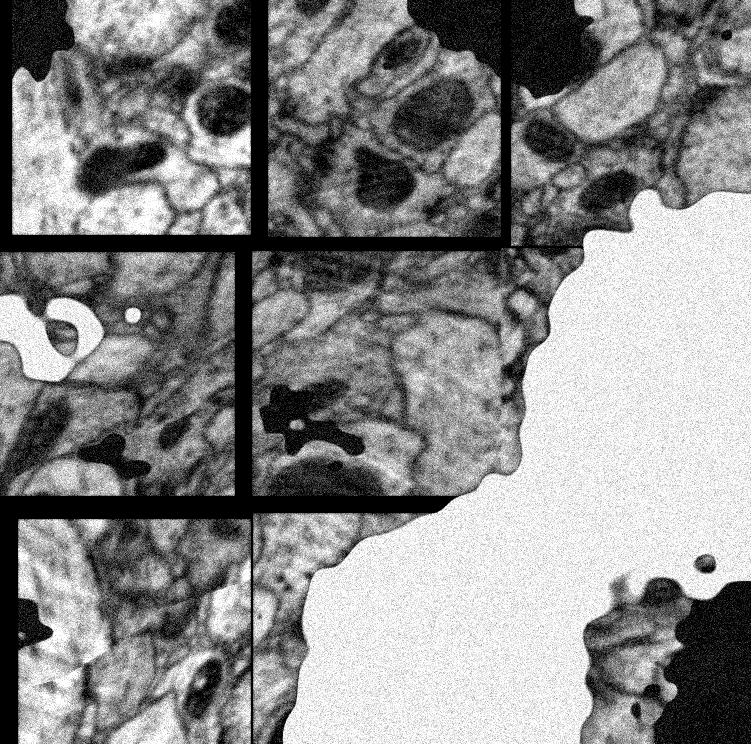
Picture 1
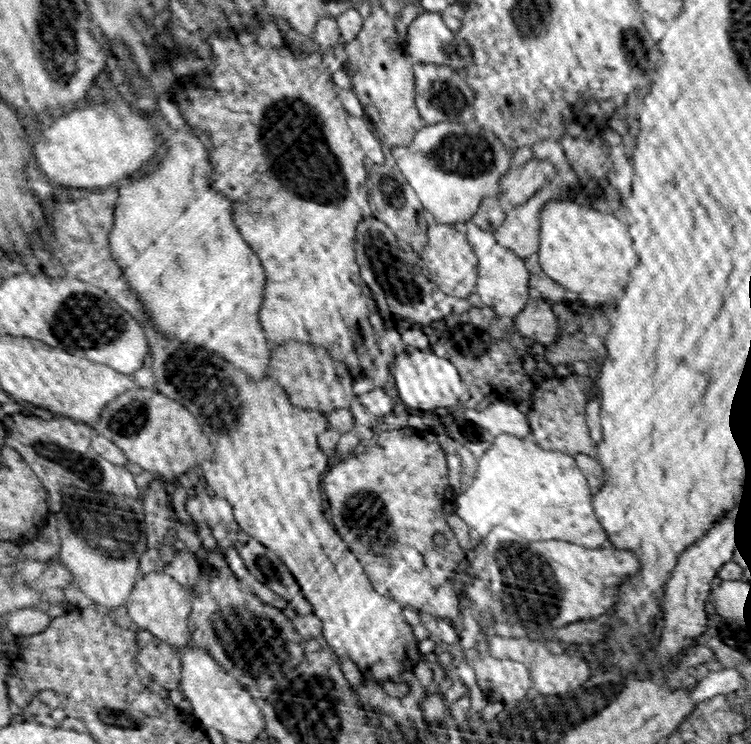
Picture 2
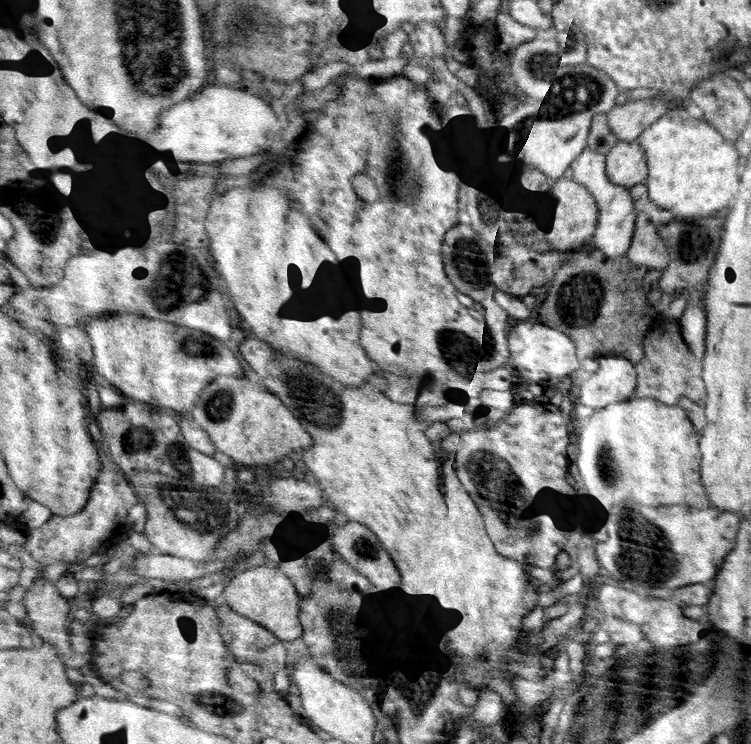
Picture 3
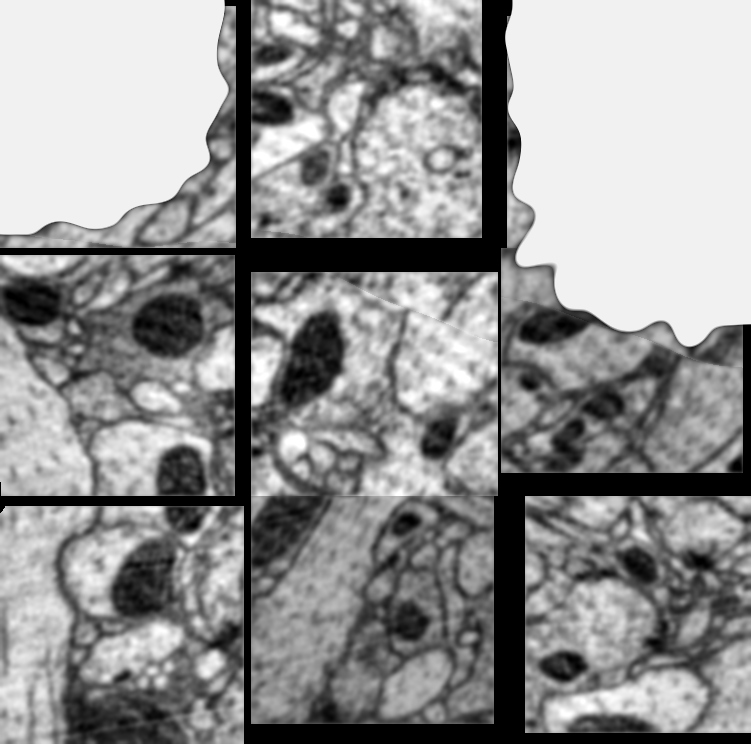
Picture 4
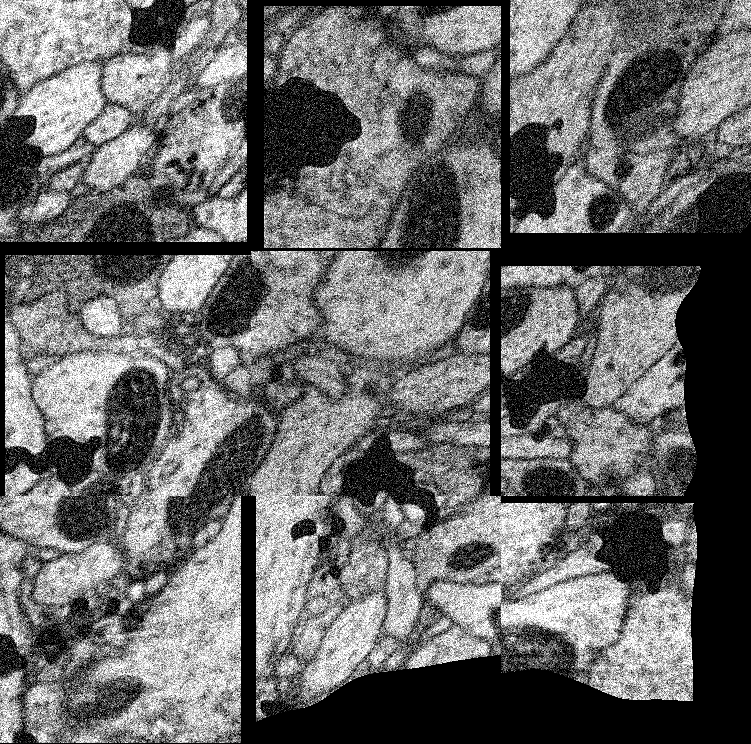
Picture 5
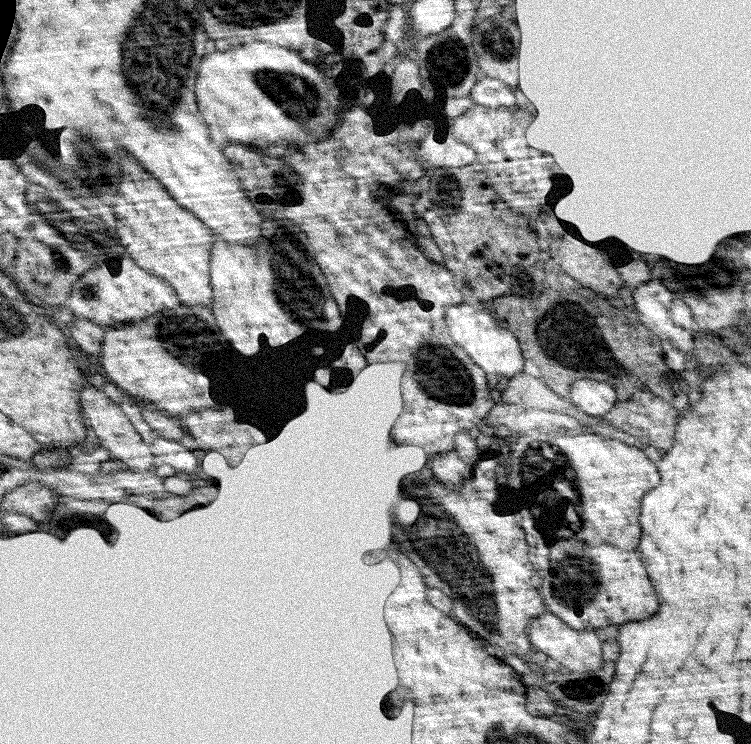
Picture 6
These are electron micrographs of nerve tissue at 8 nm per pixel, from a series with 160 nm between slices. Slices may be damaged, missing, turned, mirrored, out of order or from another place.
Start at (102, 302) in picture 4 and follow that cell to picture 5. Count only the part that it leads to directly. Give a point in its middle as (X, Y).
(48, 205)

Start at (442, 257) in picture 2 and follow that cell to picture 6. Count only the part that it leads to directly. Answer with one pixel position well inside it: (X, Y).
(575, 252)

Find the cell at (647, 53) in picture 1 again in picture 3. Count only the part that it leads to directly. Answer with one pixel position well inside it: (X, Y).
(163, 364)

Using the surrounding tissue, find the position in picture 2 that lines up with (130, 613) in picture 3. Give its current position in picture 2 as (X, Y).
(45, 632)

